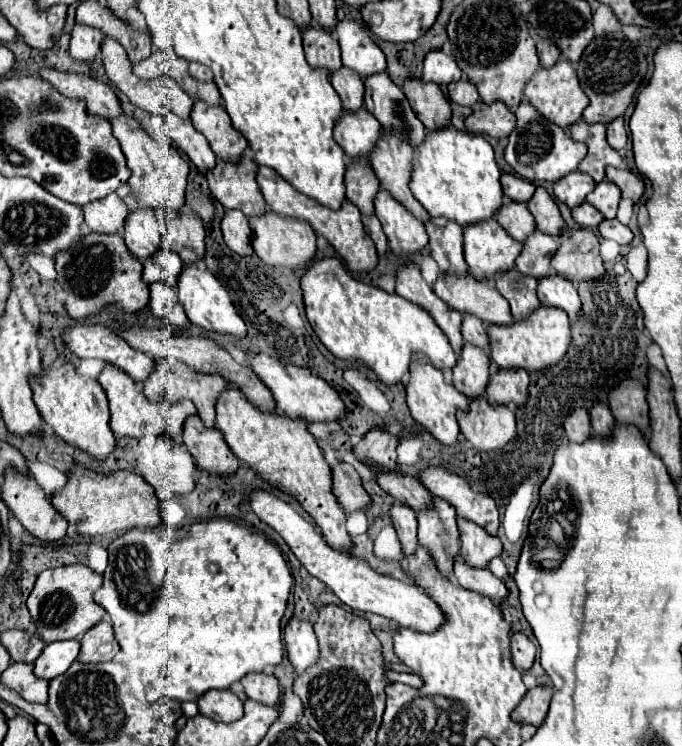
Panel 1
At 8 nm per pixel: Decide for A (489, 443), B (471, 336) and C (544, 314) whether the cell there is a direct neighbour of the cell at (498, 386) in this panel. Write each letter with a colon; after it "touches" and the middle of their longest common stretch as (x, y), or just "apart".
A: touches (492, 403)
B: apart
C: touches (511, 368)

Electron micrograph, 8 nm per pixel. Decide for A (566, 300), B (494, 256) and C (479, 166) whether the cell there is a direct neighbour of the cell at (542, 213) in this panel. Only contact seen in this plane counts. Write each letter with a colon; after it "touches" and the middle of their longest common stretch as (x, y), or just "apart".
A: apart
B: apart
C: apart

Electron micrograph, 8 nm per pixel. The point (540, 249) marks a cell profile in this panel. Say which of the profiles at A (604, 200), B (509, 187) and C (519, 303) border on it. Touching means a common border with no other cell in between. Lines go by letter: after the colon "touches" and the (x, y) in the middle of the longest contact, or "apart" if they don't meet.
A: apart
B: apart
C: touches (525, 274)

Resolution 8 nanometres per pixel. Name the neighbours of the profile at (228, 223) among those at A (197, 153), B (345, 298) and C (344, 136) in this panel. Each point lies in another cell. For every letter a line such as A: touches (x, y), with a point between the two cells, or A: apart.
A: apart
B: apart
C: apart

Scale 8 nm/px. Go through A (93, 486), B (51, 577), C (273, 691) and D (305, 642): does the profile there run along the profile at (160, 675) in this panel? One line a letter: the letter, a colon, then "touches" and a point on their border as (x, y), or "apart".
A: touches (136, 528)
B: touches (96, 601)
C: touches (255, 671)
D: touches (283, 642)

